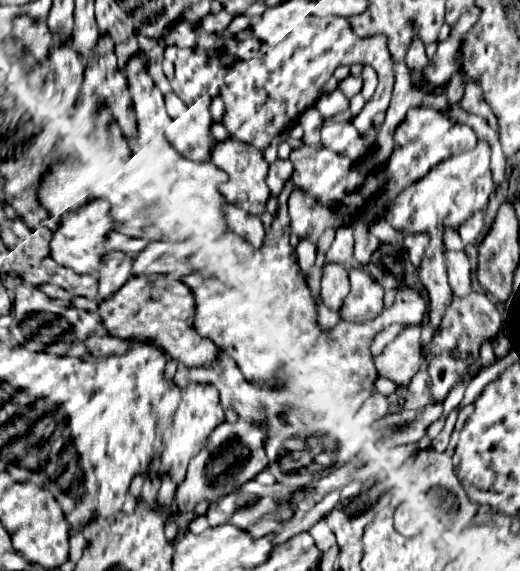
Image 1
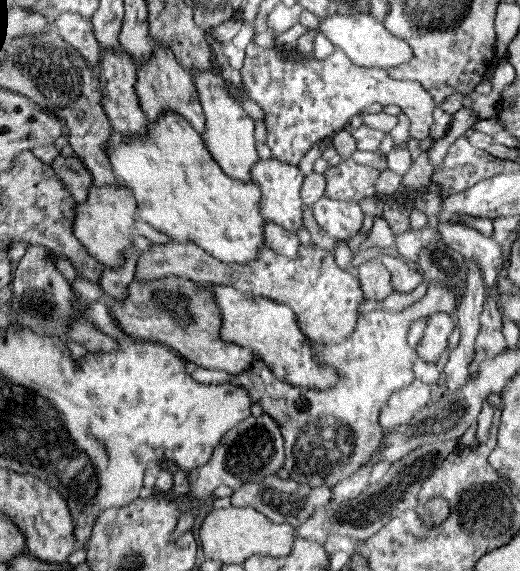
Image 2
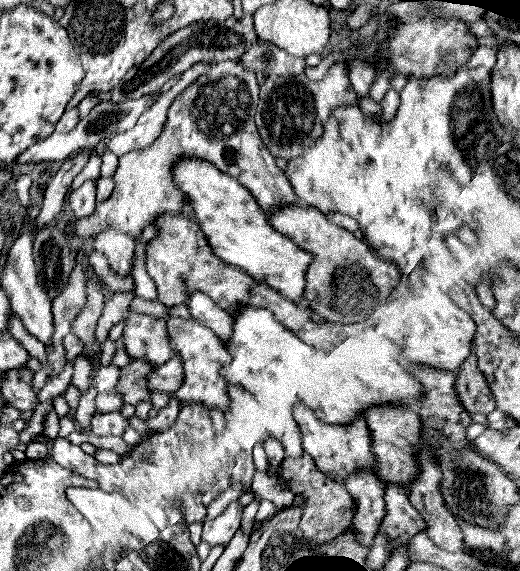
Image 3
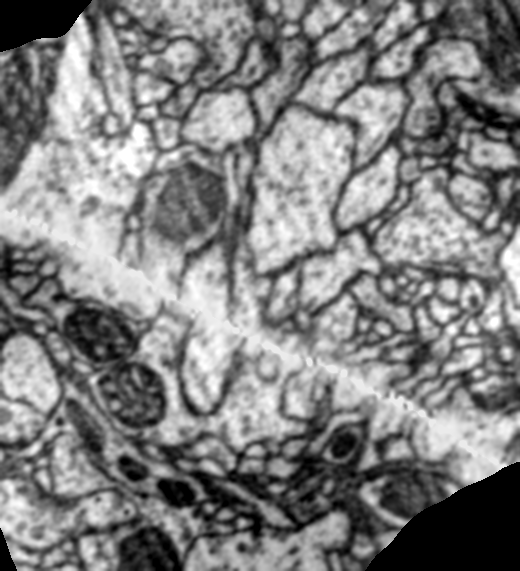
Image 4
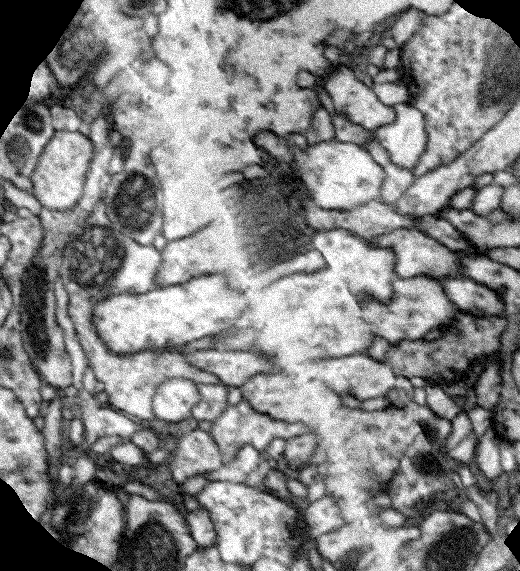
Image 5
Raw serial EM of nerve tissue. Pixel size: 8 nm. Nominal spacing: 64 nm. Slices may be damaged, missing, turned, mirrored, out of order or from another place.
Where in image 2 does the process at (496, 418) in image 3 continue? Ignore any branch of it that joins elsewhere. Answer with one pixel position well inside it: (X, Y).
(45, 154)

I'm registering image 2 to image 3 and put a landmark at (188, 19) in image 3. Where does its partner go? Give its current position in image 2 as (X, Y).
(386, 528)

